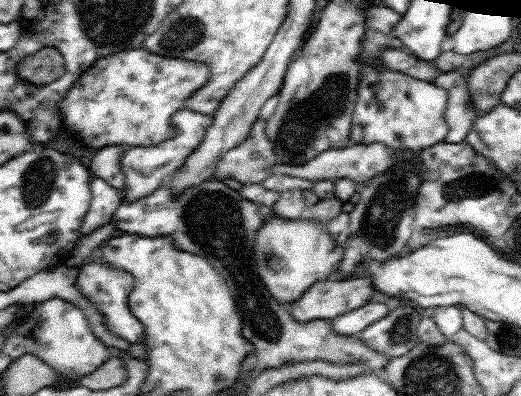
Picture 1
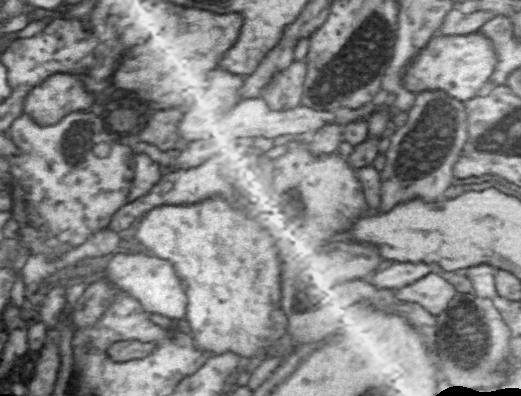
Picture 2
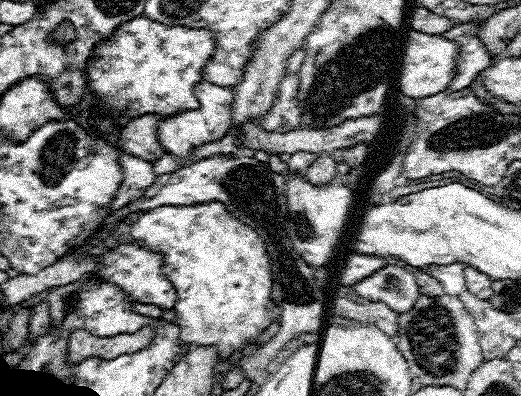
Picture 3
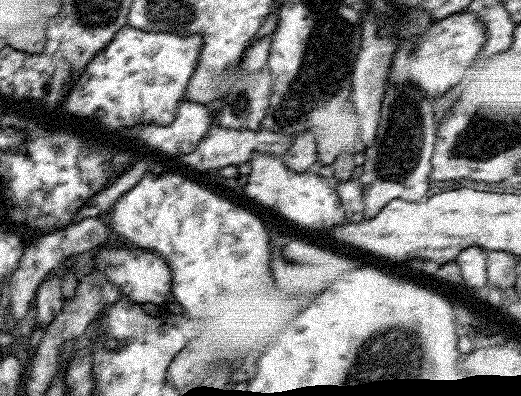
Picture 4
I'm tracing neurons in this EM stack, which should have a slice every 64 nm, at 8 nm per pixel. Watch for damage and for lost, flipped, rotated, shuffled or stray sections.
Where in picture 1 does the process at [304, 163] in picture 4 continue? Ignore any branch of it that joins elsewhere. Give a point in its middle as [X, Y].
[292, 206]

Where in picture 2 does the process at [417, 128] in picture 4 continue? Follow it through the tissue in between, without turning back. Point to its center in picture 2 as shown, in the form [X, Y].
[420, 163]

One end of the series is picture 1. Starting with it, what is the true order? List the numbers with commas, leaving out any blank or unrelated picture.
1, 3, 2, 4

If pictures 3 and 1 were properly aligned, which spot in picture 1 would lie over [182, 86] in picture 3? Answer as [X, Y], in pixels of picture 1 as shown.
[167, 112]

